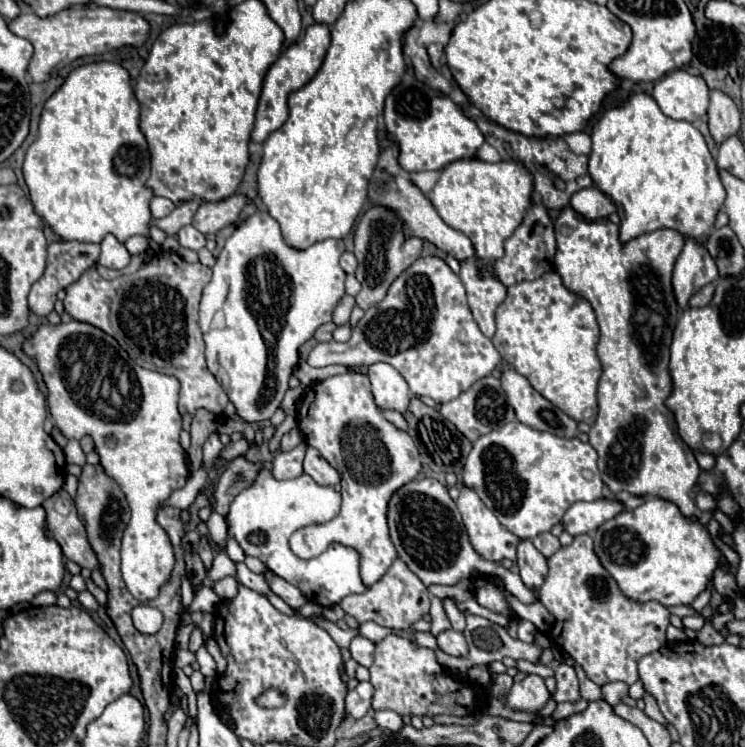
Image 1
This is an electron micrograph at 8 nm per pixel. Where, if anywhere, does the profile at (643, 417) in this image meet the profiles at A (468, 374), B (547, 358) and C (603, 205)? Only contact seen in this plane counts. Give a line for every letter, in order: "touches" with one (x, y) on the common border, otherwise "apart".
A: apart
B: touches (598, 337)
C: touches (582, 216)

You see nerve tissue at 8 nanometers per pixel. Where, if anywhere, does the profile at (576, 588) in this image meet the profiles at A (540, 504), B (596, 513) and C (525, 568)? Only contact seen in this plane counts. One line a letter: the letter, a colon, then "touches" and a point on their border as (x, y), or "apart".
A: apart
B: touches (582, 533)
C: touches (546, 575)

